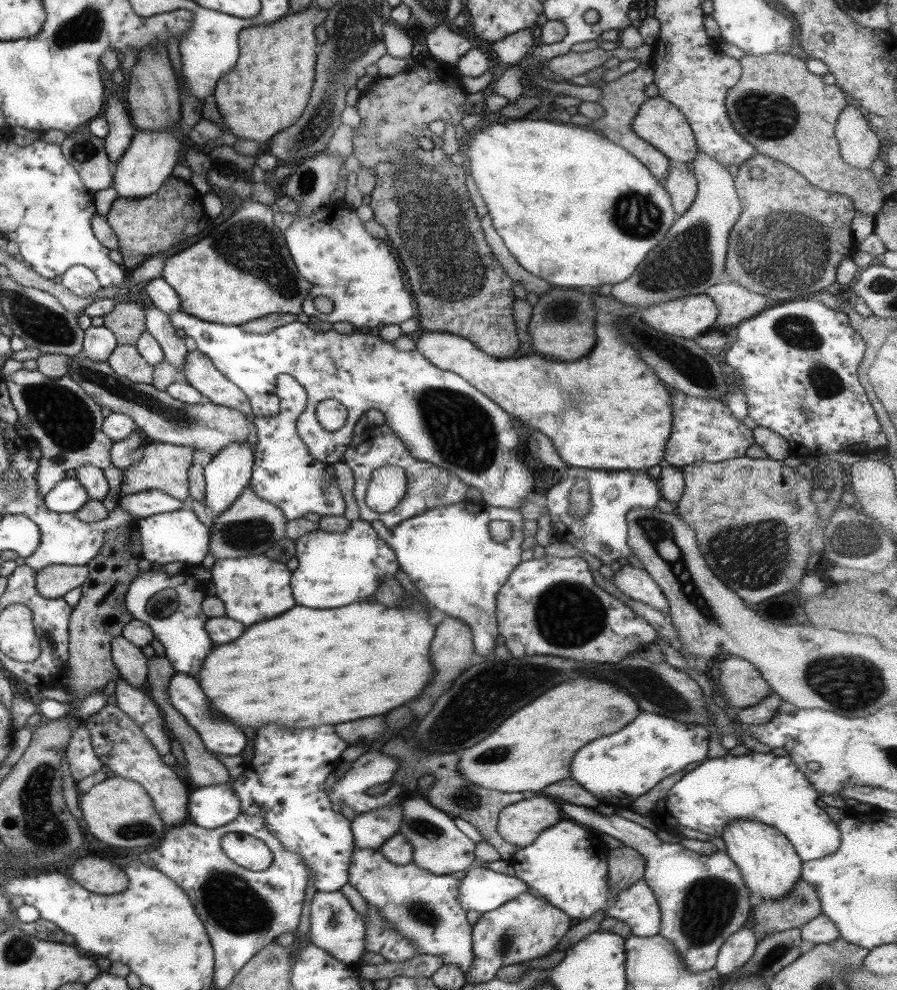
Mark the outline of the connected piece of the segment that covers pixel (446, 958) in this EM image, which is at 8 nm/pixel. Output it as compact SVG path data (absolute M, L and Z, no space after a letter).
M354 846L349 862L348 884L364 898L367 905L375 907L383 921L397 931L399 935L407 937L416 945L417 954L438 957L443 963L457 966L463 974L467 974L471 960L473 960L471 943L471 926L467 922L465 910L459 906L459 890L461 874L436 876L421 870L413 862L397 866L383 857L378 849L361 849Z

